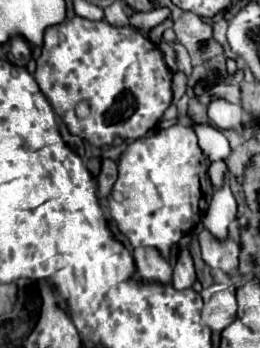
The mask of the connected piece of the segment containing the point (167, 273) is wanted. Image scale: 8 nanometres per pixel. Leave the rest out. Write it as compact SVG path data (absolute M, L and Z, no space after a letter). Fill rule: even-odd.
M136 248L132 252L136 272L132 280L140 282L158 282L158 284L170 284L172 282L172 266L166 258L156 252L156 248Z

